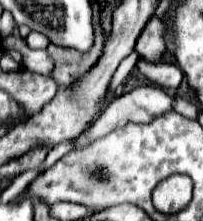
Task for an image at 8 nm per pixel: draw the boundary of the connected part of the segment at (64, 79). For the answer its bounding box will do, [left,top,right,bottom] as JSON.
[48,26,104,86]

